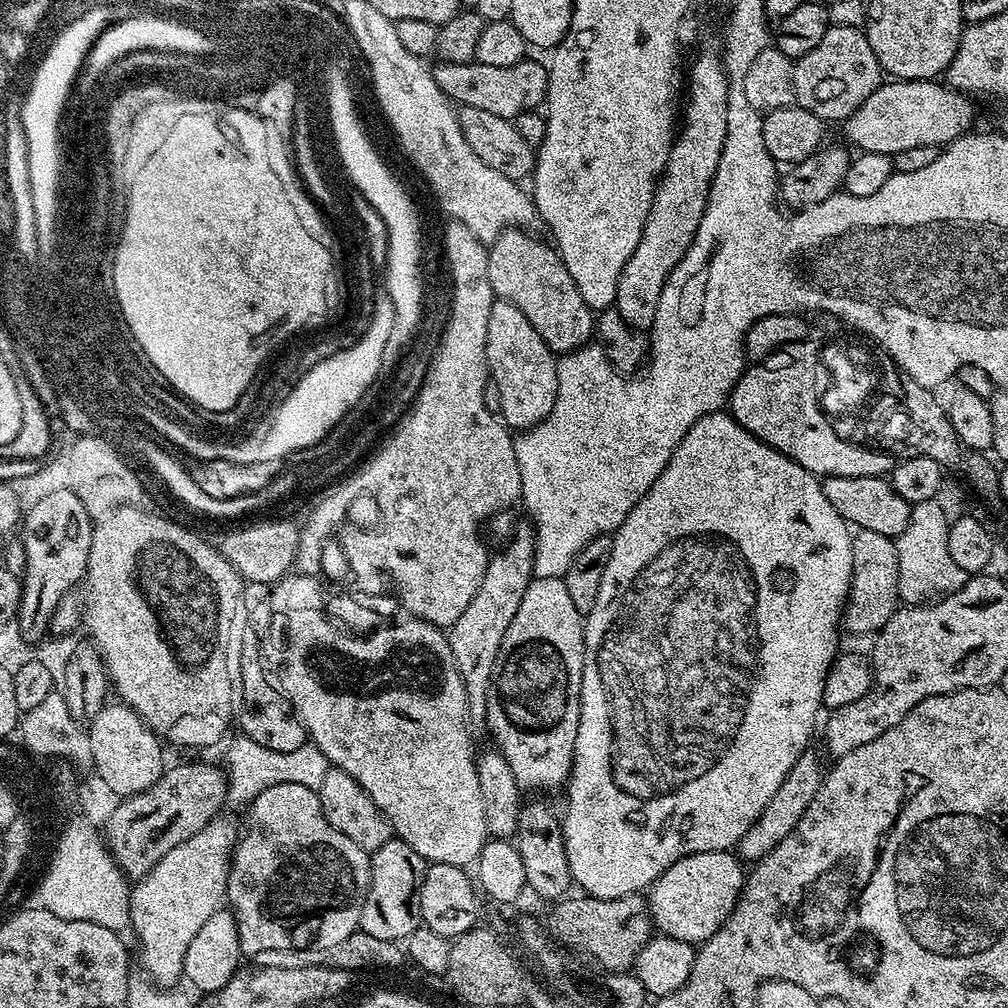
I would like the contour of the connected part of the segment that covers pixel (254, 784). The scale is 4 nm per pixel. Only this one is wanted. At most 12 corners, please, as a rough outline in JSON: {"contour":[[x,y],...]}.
{"contour":[[240,734],[226,750],[228,798],[251,803],[270,785],[319,789],[311,742],[269,751]]}

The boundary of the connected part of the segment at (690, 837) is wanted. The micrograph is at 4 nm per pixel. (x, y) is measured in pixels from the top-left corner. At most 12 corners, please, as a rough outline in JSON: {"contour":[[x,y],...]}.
{"contour":[[702,417],[610,540],[587,895],[729,851],[809,747],[824,485]]}

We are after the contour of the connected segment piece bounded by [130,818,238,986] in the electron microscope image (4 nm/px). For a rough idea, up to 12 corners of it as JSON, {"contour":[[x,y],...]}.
{"contour":[[217,818],[131,885],[157,985],[184,975],[225,899],[238,828]]}

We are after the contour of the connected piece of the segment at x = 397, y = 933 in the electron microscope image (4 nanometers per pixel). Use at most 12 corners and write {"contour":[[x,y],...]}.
{"contour":[[406,841],[371,853],[359,931],[397,942],[422,924],[426,861]]}

